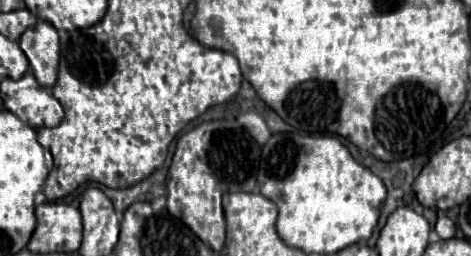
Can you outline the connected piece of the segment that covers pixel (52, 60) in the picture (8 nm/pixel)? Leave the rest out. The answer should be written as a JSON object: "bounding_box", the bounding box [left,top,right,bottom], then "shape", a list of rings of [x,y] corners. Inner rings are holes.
{"bounding_box":[20,21,58,87],"shape":[[[38,21],[20,37],[20,49],[30,61],[34,77],[42,87],[52,87],[58,75],[58,33],[52,23]]]}

